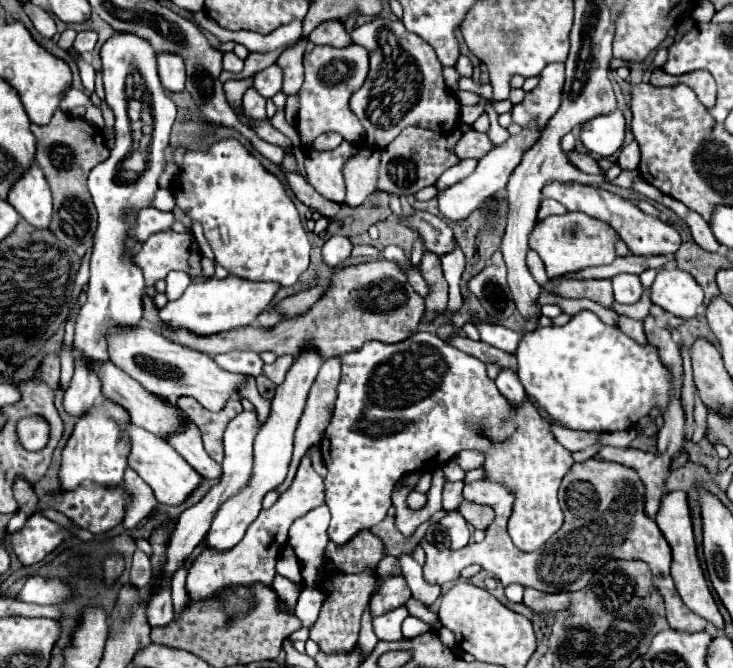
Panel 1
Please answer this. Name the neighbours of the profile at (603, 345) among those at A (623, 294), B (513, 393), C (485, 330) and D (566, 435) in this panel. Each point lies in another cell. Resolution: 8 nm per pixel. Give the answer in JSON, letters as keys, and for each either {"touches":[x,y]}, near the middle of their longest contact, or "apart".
{"A":"apart","B":{"touches":[521,384]},"C":{"touches":[518,345]},"D":{"touches":[575,429]}}

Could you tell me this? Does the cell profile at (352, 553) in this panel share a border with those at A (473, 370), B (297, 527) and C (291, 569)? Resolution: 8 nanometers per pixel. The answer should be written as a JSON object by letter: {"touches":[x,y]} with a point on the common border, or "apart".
{"A":{"touches":[349,541]},"B":{"touches":[324,551]},"C":"apart"}

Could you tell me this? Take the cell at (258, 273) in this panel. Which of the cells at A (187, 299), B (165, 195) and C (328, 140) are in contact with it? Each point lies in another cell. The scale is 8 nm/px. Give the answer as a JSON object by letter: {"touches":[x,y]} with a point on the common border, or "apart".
{"A":{"touches":[254,280]},"B":{"touches":[174,198]},"C":"apart"}

